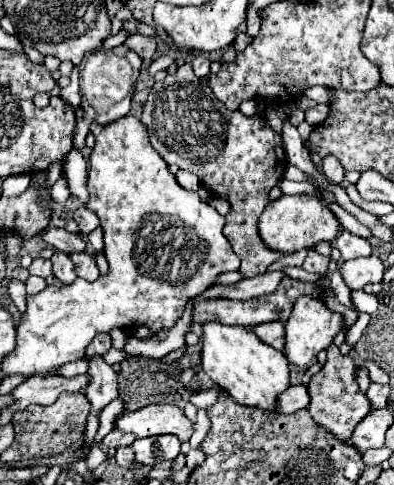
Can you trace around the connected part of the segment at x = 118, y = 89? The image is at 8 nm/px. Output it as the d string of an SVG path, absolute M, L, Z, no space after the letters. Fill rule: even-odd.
M115 47L115 49L101 49L91 53L91 57L85 63L85 71L81 71L81 107L83 107L83 117L77 121L77 127L81 127L81 135L73 137L73 147L77 151L83 151L85 147L85 137L89 133L91 123L97 125L107 125L113 123L129 113L131 107L131 97L135 93L135 83L133 82L133 65L127 57L131 49L127 47Z

